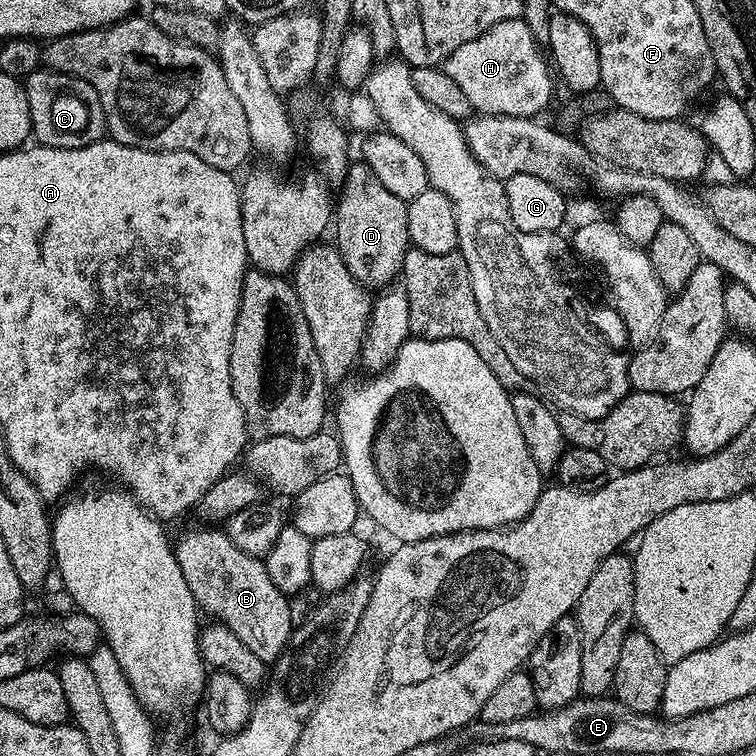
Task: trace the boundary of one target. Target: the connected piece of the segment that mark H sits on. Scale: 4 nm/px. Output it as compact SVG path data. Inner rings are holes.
M522 18L498 22L478 38L458 46L442 67L470 98L470 106L486 116L536 118L552 100L550 60Z

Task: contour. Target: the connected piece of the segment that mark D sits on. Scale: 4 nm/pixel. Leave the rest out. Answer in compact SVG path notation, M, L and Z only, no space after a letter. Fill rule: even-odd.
M352 162L339 189L340 200L334 204L334 246L346 262L346 270L364 288L387 288L403 273L404 259L410 247L408 239L408 205L398 194L390 194L382 181L363 162Z

